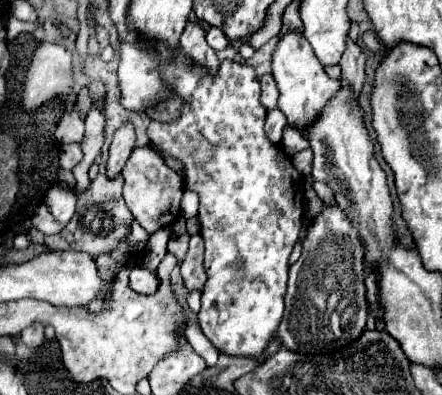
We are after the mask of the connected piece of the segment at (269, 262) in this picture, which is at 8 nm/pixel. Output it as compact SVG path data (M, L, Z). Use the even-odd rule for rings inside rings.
M159 46L163 56L161 74L175 88L175 94L183 98L183 112L177 122L151 122L149 138L167 154L175 156L185 166L185 188L199 194L199 234L205 242L203 266L207 272L207 284L203 290L203 304L199 312L199 324L209 342L219 354L231 356L253 356L265 362L267 348L277 332L283 316L283 296L287 290L287 260L293 246L299 240L303 222L303 182L301 174L293 168L291 158L281 146L271 144L263 132L267 110L261 106L261 88L255 78L255 70L247 64L221 62L217 78L205 78L205 70L189 66L181 50L173 56L167 46ZM225 312L229 318L219 322L219 314Z

